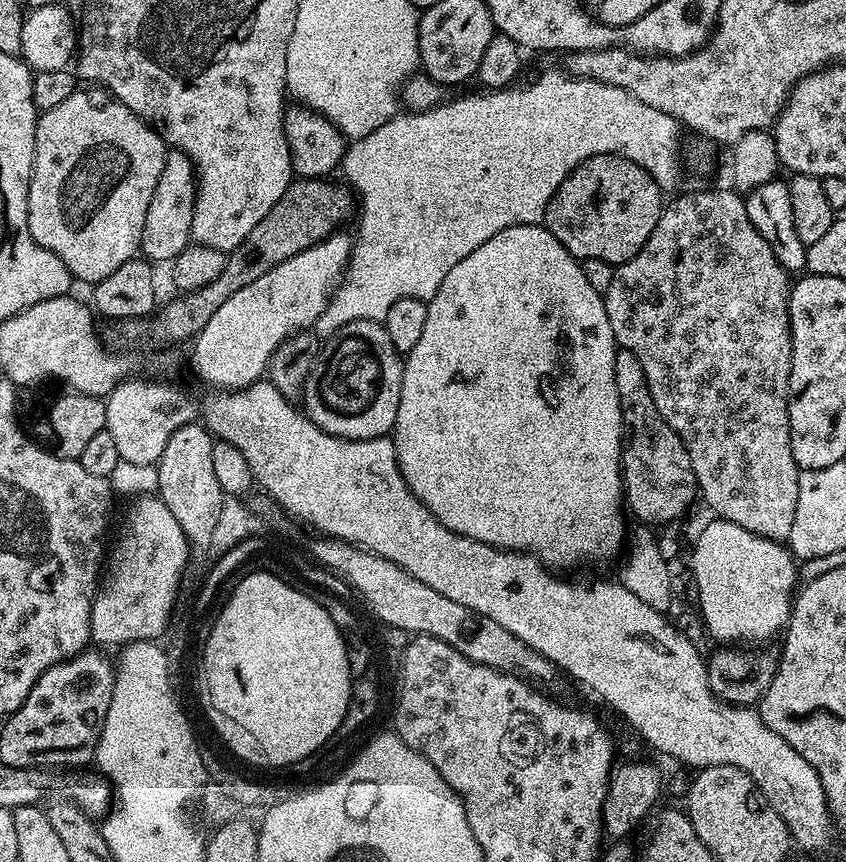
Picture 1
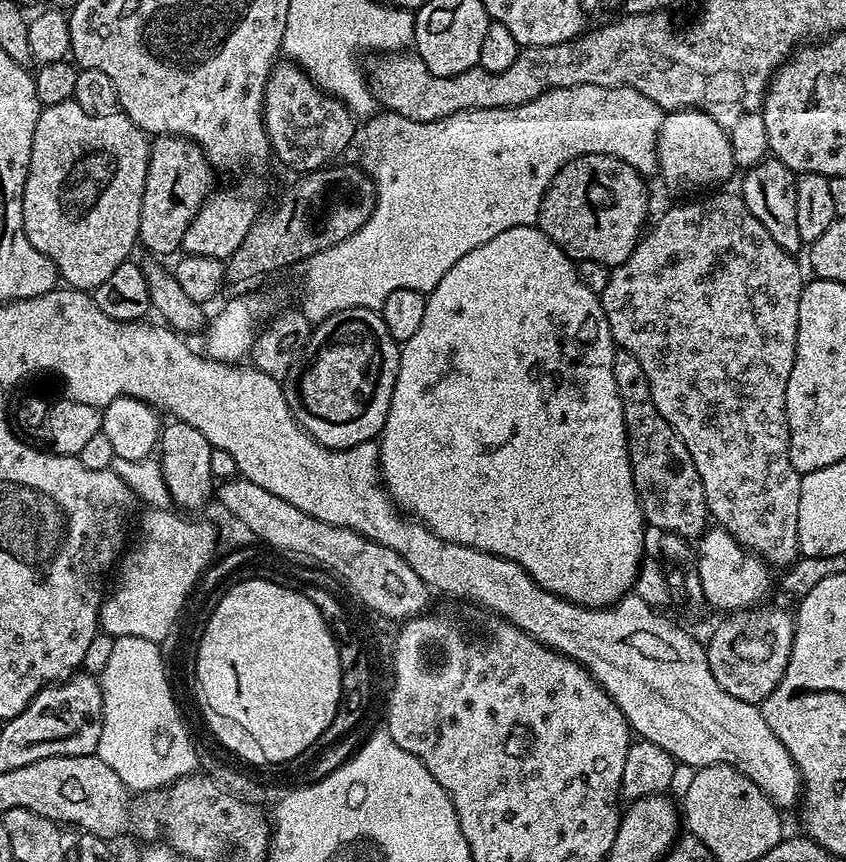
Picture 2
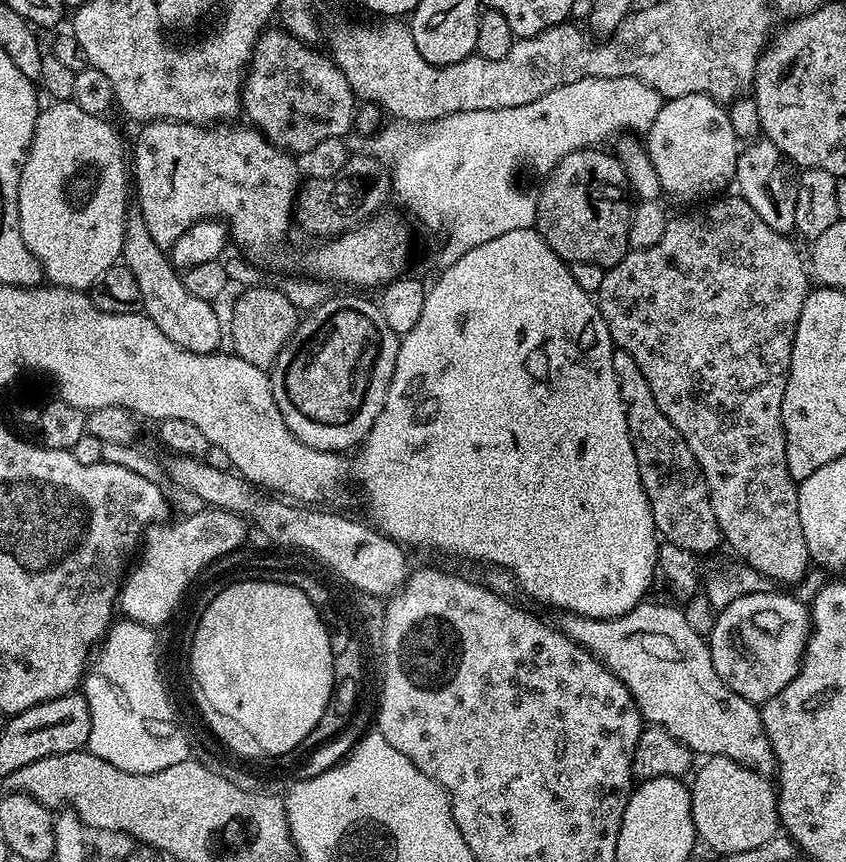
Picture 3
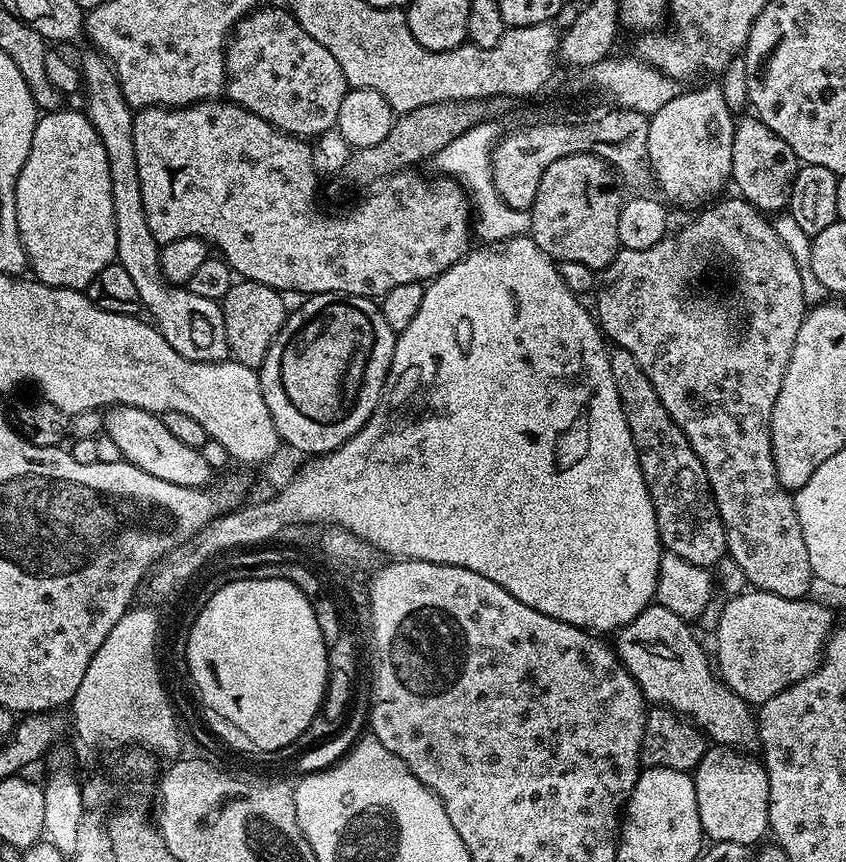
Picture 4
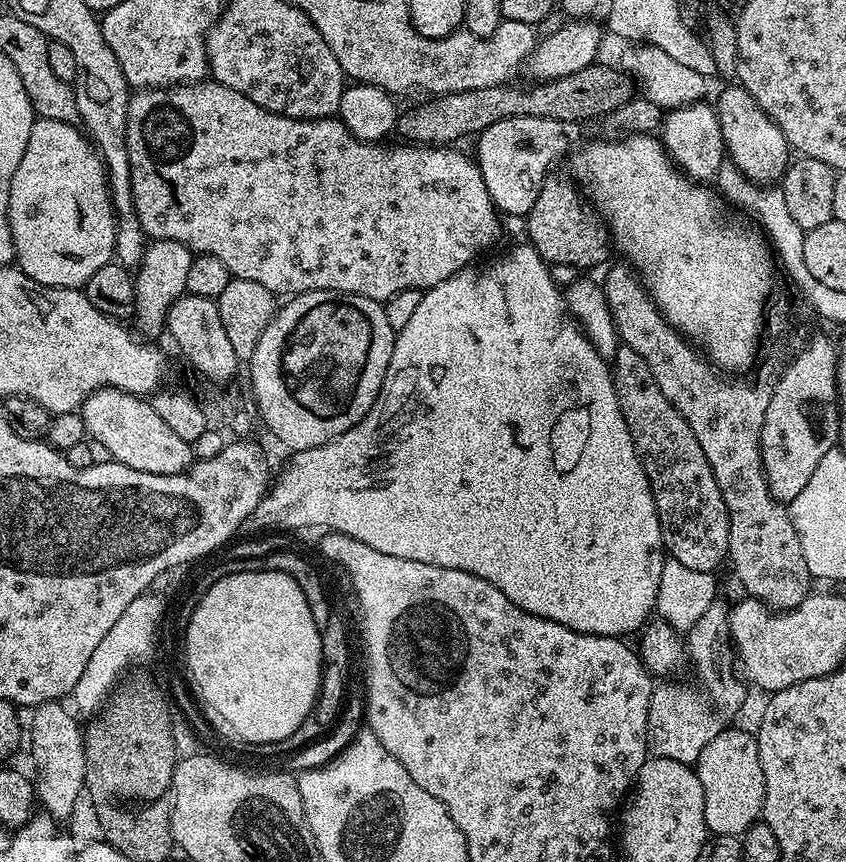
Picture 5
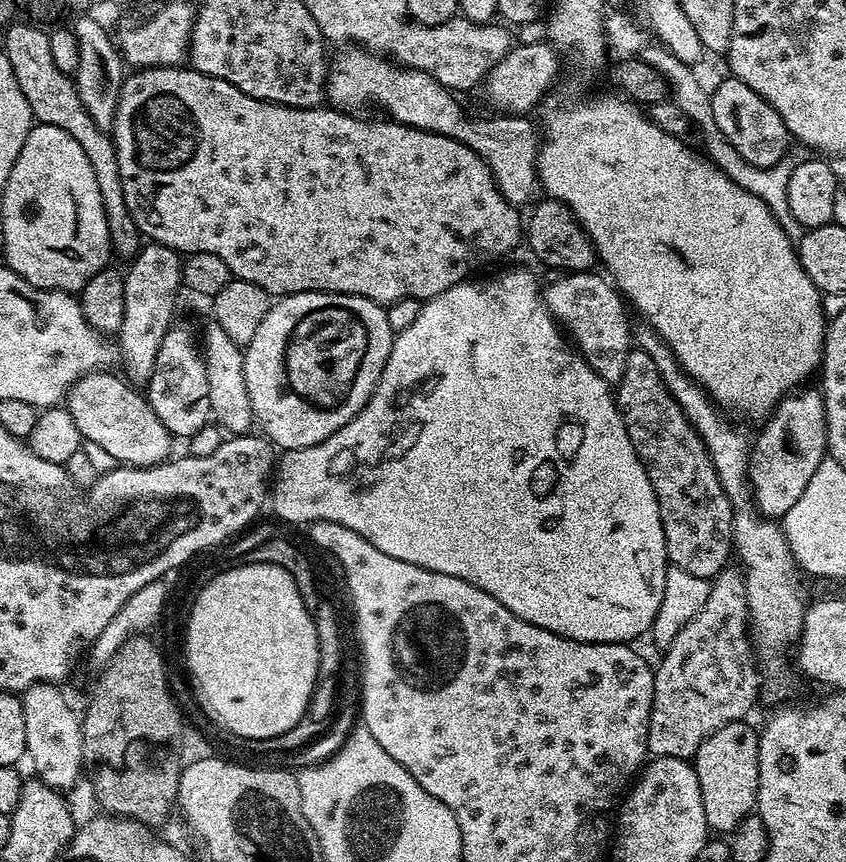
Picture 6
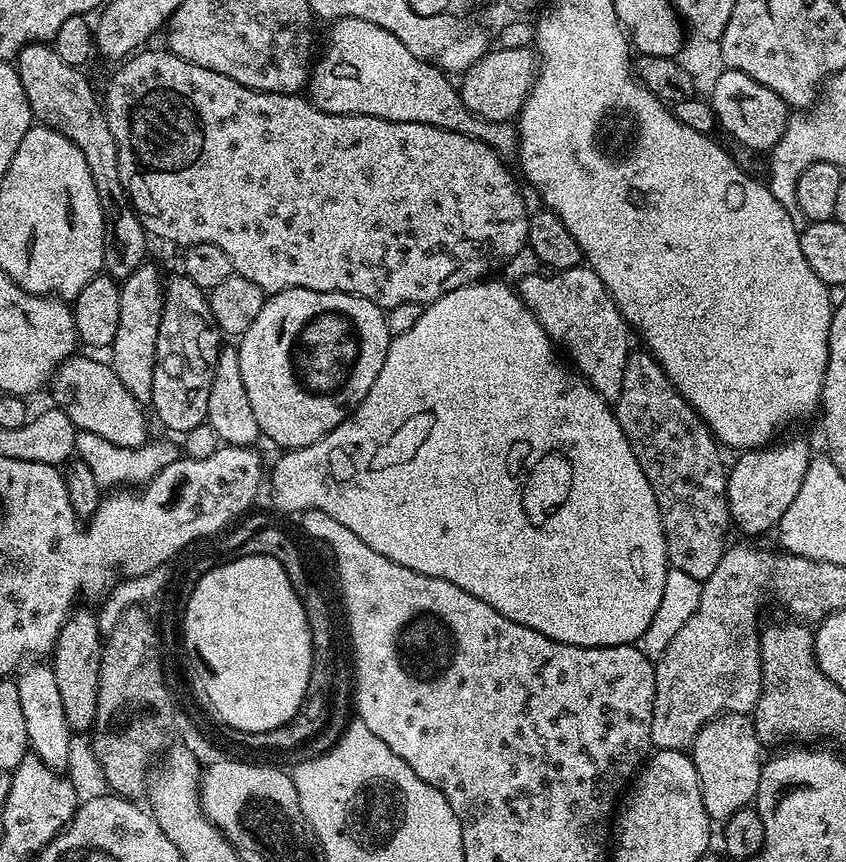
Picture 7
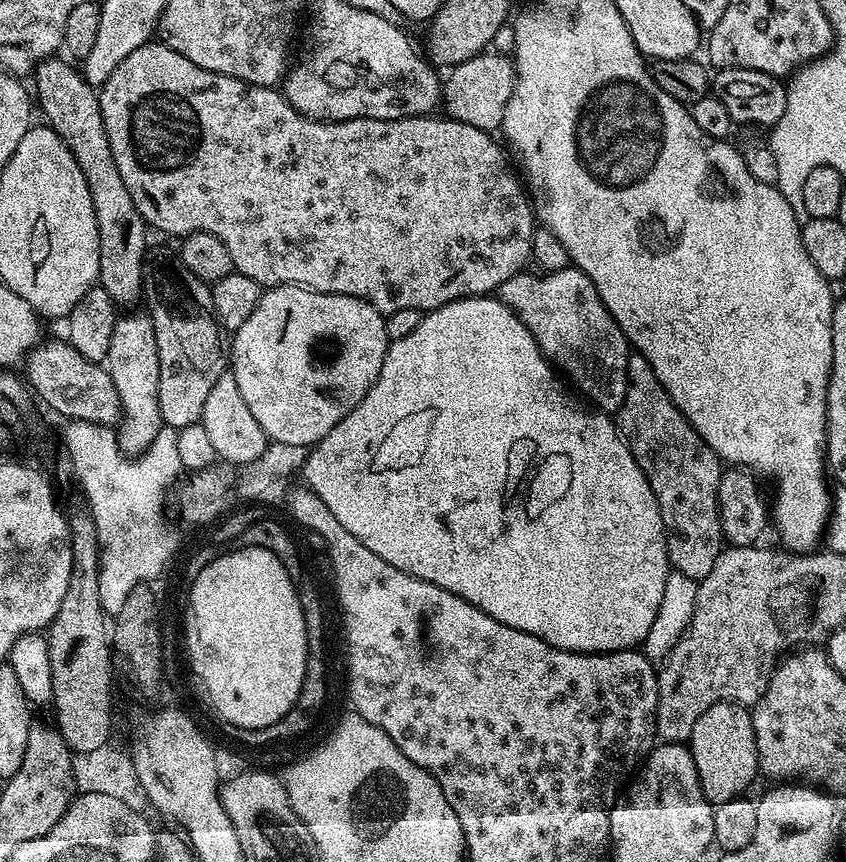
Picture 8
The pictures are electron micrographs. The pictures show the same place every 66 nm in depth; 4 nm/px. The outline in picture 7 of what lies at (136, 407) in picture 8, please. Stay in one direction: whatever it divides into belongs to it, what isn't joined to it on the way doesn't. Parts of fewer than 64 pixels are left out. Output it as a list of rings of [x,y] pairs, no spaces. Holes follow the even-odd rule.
[[[145,262],[134,270],[120,284],[120,301],[118,302],[118,334],[114,334],[114,342],[110,349],[110,363],[114,374],[118,374],[122,386],[134,394],[141,402],[152,399],[154,386],[154,362],[158,346],[158,326],[162,322],[162,306],[164,305],[164,284],[160,280],[160,272],[151,262]]]

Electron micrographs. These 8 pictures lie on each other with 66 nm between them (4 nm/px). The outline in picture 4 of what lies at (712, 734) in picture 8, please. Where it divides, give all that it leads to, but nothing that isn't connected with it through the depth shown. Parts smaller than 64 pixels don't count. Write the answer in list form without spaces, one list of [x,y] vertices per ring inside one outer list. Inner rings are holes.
[[[712,746],[694,770],[698,794],[698,818],[705,837],[712,842],[742,842],[756,846],[769,835],[768,772],[759,759],[729,746]]]

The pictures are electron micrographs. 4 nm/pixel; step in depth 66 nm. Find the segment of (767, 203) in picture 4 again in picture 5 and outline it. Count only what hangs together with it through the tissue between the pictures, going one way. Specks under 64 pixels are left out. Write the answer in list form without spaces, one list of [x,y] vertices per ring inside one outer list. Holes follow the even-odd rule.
[[[739,86],[725,88],[728,89],[721,94],[720,101],[715,102],[714,109],[720,120],[726,156],[731,167],[743,179],[761,186],[775,185],[772,184],[775,180],[776,183],[783,181],[790,163],[790,145],[786,134],[768,117],[766,110],[758,106],[754,94]]]

